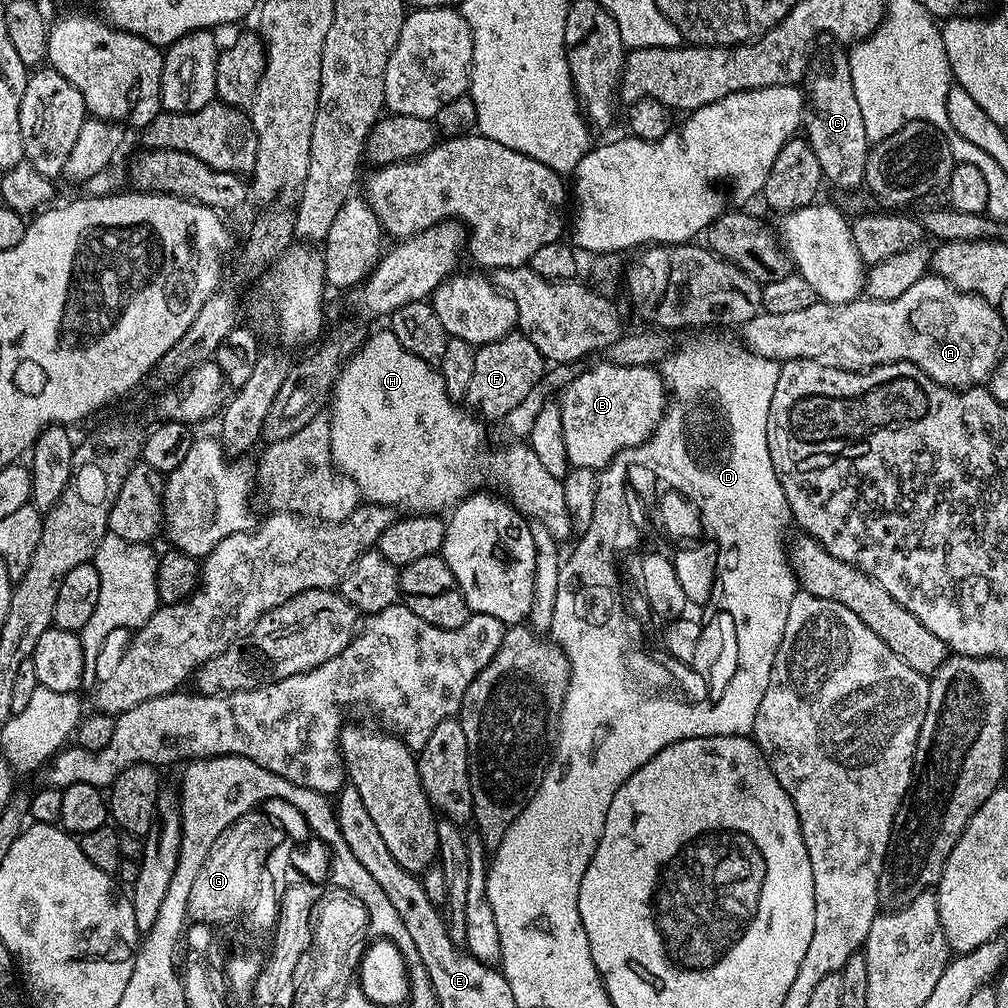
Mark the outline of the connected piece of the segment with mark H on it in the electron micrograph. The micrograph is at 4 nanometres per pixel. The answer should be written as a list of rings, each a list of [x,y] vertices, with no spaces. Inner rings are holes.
[[[390,330],[384,332],[376,332],[367,337],[364,343],[356,349],[355,354],[344,361],[344,367],[340,369],[340,373],[336,378],[336,382],[332,387],[330,395],[330,412],[332,408],[332,416],[327,417],[330,426],[330,446],[332,447],[332,463],[343,475],[352,481],[352,485],[356,487],[357,493],[367,503],[383,504],[391,506],[393,509],[403,510],[408,514],[440,514],[445,510],[451,510],[460,503],[461,500],[472,495],[473,492],[483,489],[484,485],[484,428],[485,425],[471,411],[465,410],[455,400],[451,400],[446,394],[446,388],[442,382],[439,371],[433,365],[427,364],[422,360],[410,354],[410,350],[406,350],[402,346],[402,342],[398,342],[398,338],[394,338],[394,334]]]

